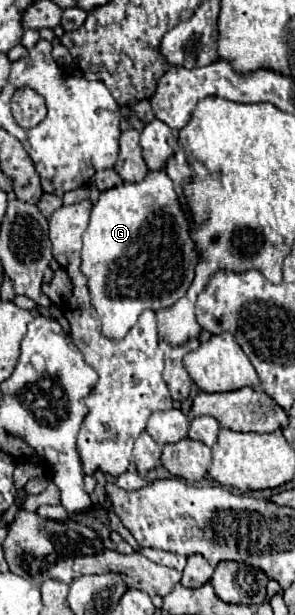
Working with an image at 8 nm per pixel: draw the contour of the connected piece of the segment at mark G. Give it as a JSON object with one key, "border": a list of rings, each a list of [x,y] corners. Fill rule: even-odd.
{"border":[[[164,170],[148,172],[142,182],[122,182],[110,190],[104,190],[92,206],[90,222],[82,238],[82,272],[88,276],[90,298],[102,320],[102,334],[114,340],[122,340],[128,334],[128,330],[138,322],[142,310],[150,308],[158,312],[176,304],[190,288],[200,262],[196,242],[190,238],[188,214]]]}

